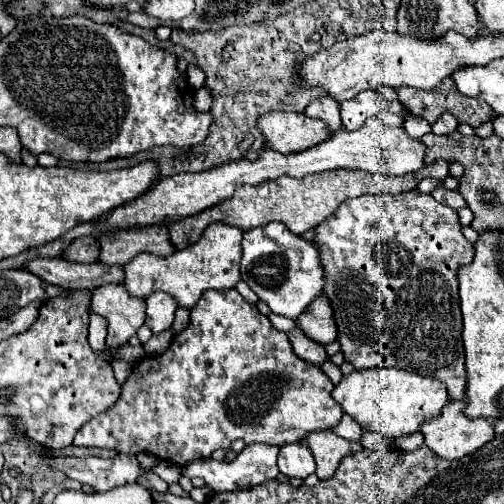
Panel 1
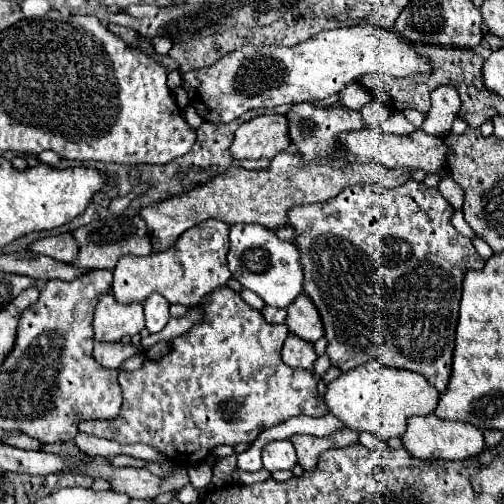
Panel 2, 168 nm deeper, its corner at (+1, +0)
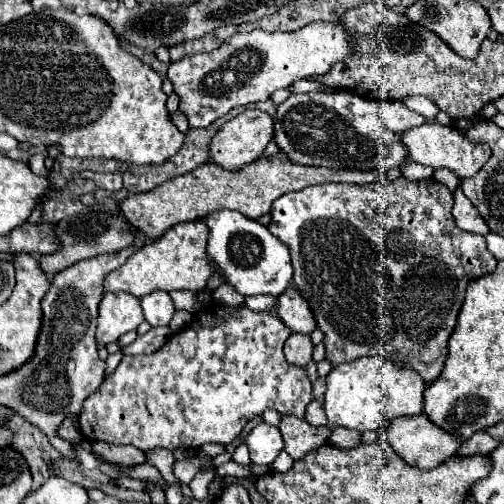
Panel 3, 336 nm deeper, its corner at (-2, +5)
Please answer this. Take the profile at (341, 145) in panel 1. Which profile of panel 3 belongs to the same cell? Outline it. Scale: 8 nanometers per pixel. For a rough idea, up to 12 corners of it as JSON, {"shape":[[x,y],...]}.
{"shape":[[436,120],[400,136],[408,162],[472,178],[490,158]]}

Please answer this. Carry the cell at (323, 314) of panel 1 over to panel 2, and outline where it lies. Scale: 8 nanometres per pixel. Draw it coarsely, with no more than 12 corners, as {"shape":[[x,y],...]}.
{"shape":[[305,293],[287,309],[289,333],[315,343],[325,335]]}

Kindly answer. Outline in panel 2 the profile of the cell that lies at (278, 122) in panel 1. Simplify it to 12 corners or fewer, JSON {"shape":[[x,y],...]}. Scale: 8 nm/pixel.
{"shape":[[285,115],[245,121],[231,159],[273,159],[289,147]]}

